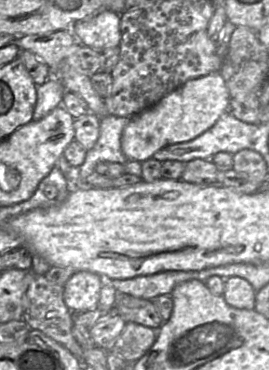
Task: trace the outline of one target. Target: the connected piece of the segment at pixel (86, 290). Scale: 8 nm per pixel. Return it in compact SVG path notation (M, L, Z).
M89 271L74 272L63 287L63 299L72 311L95 310L99 306L101 277Z

